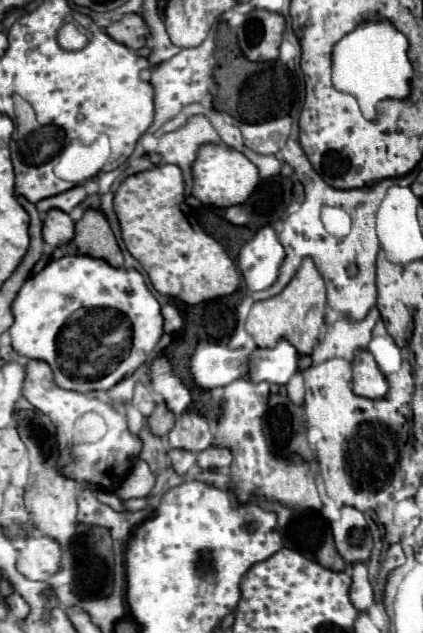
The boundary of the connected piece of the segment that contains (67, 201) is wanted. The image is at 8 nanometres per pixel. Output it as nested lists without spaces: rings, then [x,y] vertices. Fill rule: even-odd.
[[[75,186],[75,188],[71,188],[71,190],[63,192],[63,194],[45,198],[45,200],[37,202],[35,206],[37,206],[37,210],[39,210],[41,214],[45,214],[45,212],[49,212],[49,210],[53,210],[53,208],[59,208],[59,210],[63,210],[63,212],[71,212],[85,196],[87,196],[85,190],[83,190],[81,186]]]

